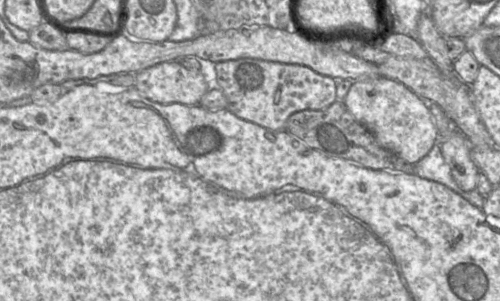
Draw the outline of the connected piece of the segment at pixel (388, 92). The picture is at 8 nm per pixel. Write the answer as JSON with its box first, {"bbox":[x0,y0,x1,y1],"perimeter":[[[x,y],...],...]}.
{"bbox":[343,76,439,165],"perimeter":[[[383,76],[356,80],[343,103],[355,120],[365,126],[383,148],[412,165],[425,157],[439,141],[428,102],[398,81]]]}

